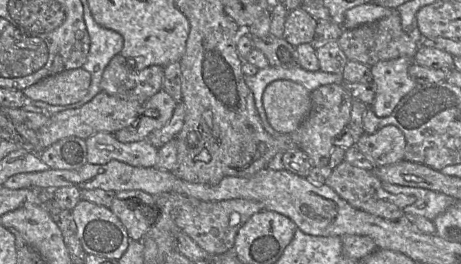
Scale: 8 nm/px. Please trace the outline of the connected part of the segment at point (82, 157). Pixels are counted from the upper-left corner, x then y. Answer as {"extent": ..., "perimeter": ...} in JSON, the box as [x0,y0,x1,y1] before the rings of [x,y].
{"extent":[40,137,87,170],"perimeter":[[[68,137],[59,140],[40,153],[41,160],[50,169],[75,170],[87,162],[87,149],[84,139]]]}

